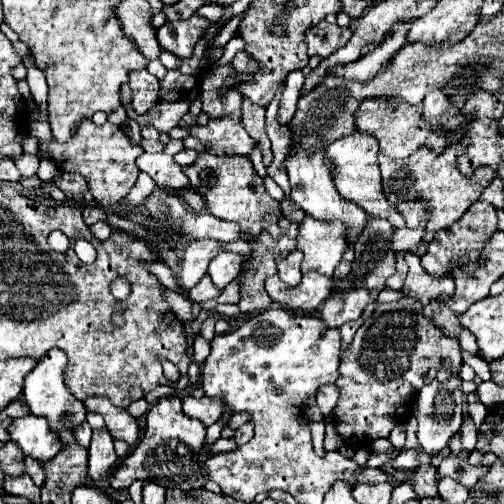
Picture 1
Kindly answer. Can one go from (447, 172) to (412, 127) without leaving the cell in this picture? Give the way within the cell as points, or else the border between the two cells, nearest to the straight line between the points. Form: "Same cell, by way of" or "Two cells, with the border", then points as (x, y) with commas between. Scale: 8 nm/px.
Two cells, with the border (380, 152), (388, 155), (390, 159), (408, 158), (424, 147), (428, 147), (429, 150), (440, 154), (449, 145), (451, 139)

